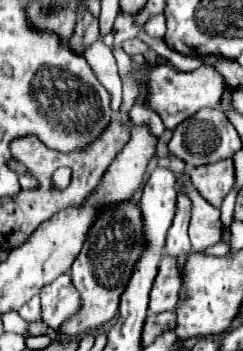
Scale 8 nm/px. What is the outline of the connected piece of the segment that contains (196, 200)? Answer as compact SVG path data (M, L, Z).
M188 176L178 180L180 190L188 190L192 194L192 222L190 222L190 242L192 252L204 252L206 248L218 244L222 240L224 226L220 222L220 210L206 202L192 186Z

